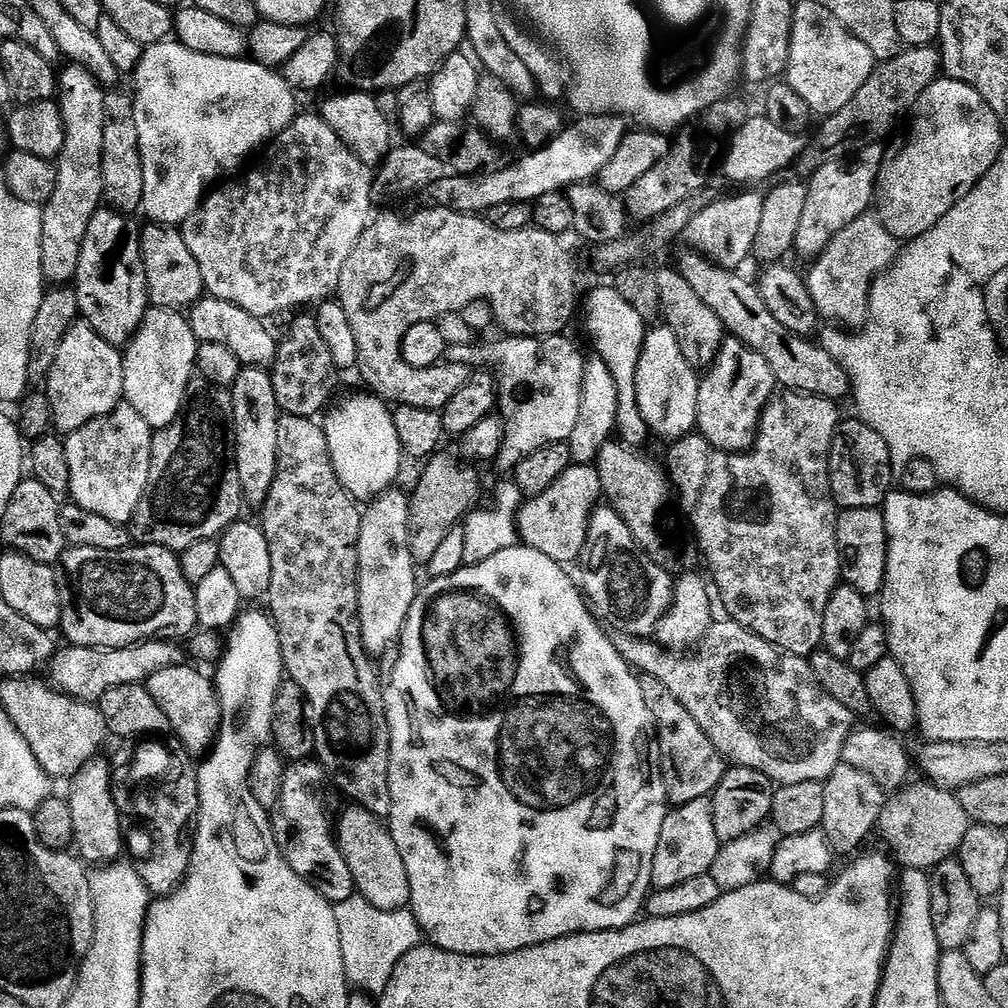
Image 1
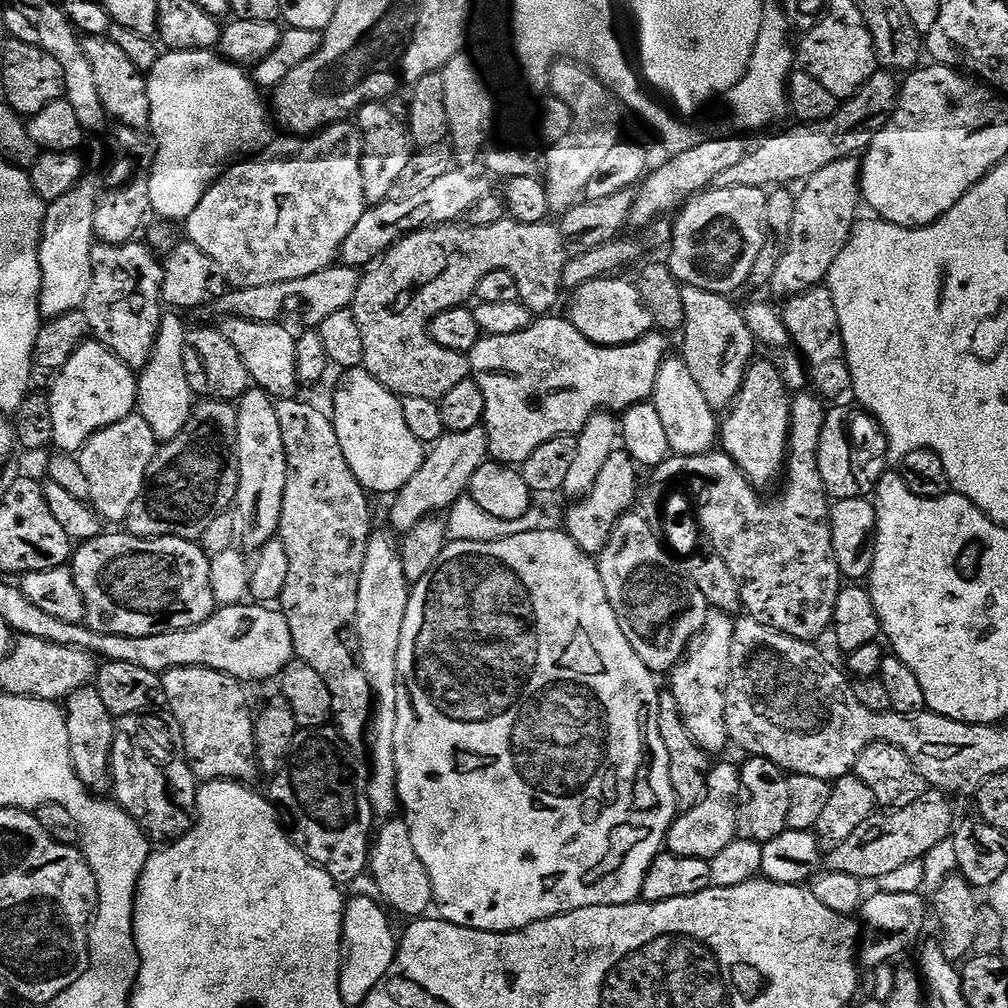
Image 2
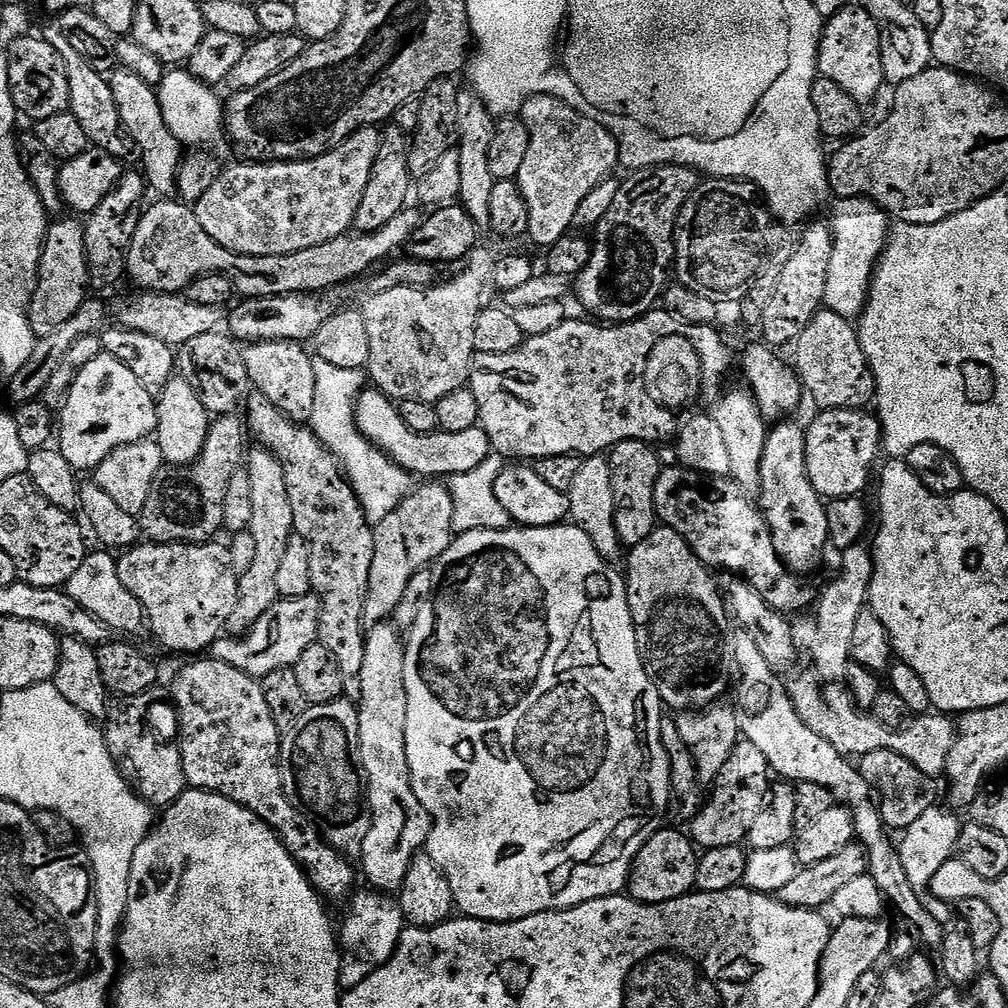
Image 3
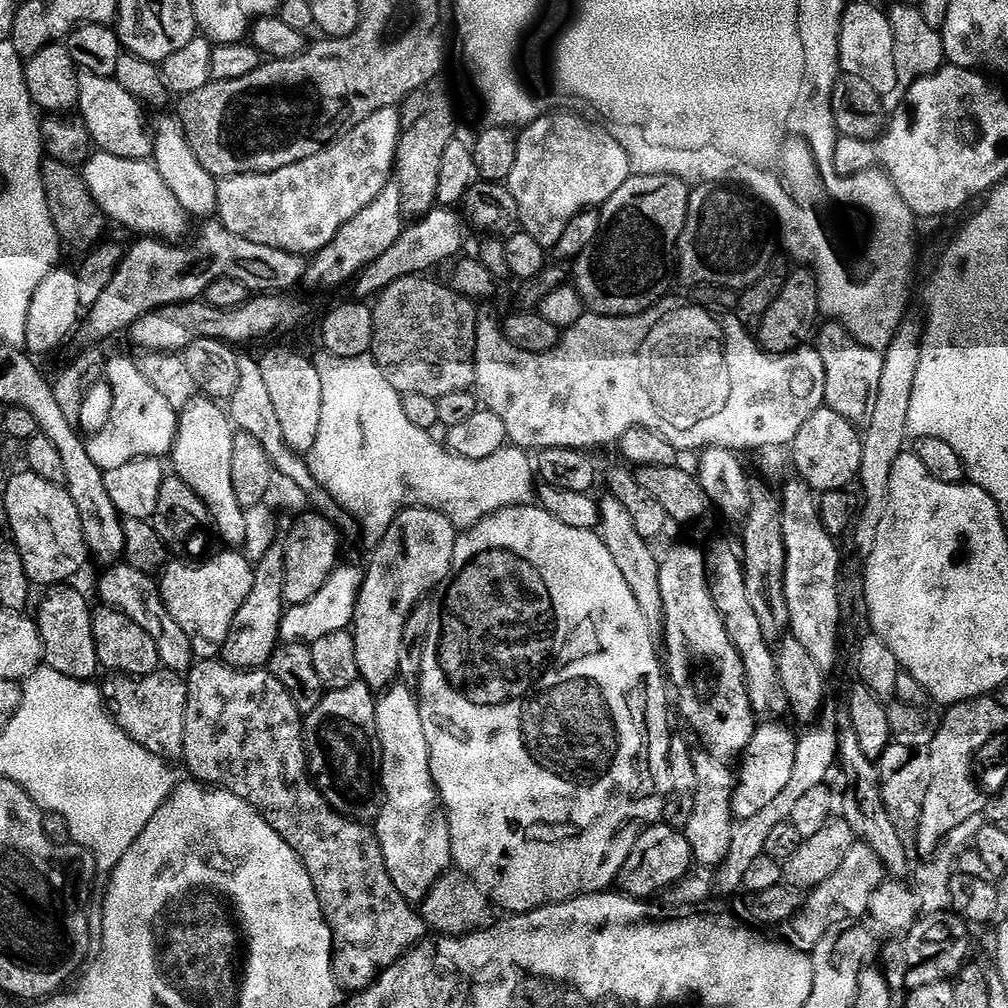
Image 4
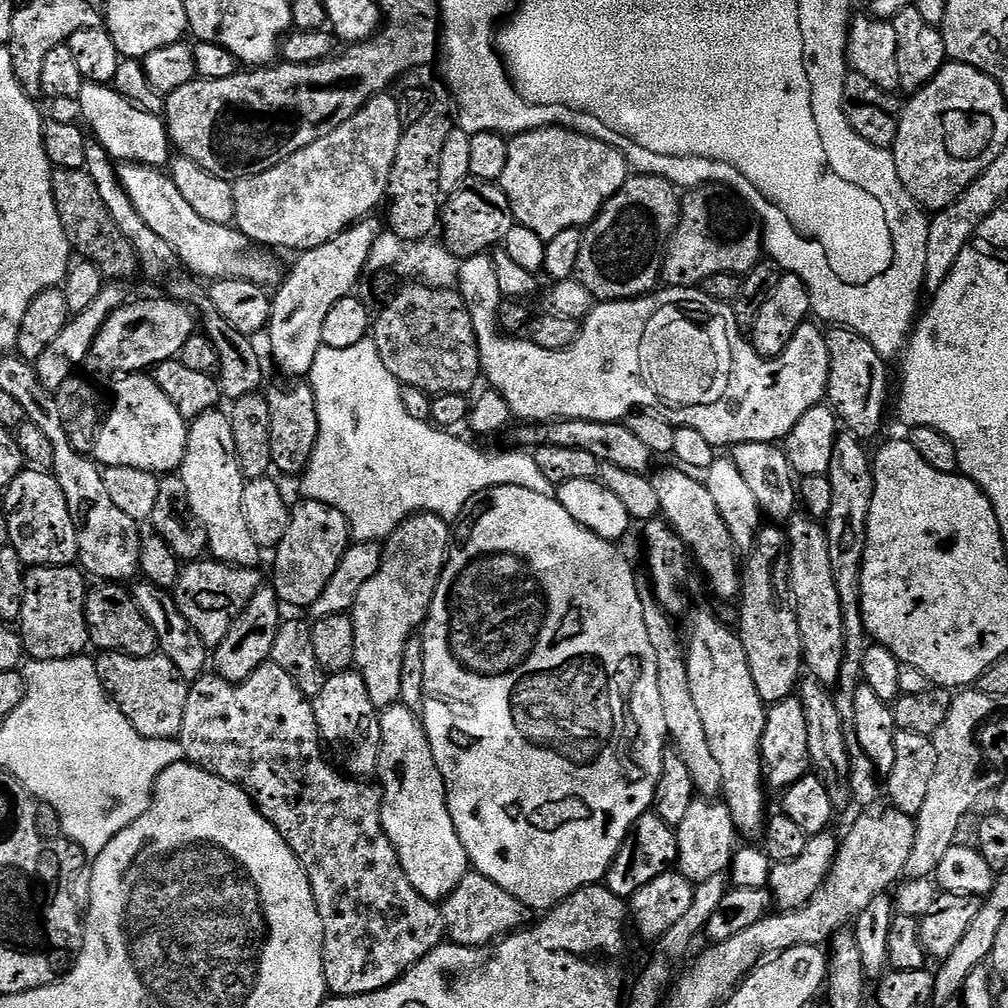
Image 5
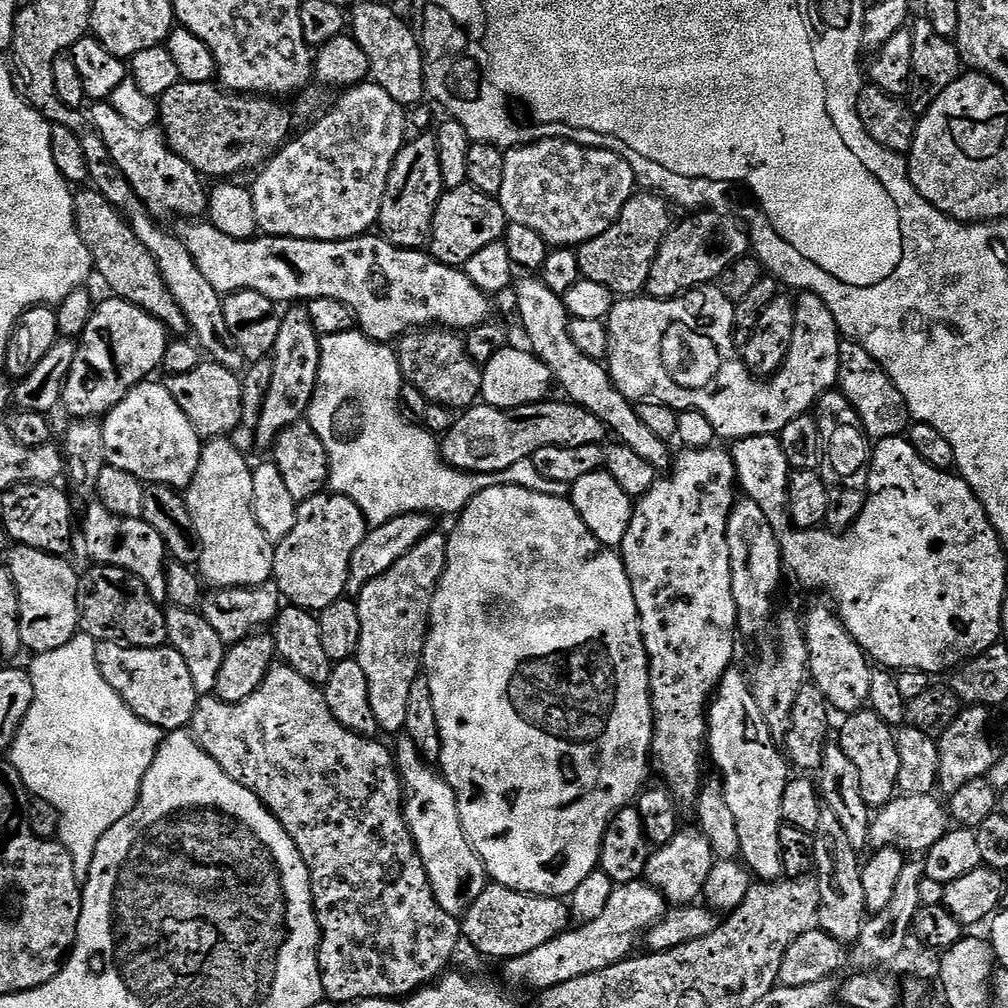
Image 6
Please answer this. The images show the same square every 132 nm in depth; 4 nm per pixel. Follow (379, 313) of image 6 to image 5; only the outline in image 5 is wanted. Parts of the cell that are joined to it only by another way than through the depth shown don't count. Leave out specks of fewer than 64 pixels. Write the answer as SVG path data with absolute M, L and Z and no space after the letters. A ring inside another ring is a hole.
M121 163L118 168L120 184L130 194L135 209L142 214L142 220L158 238L170 242L176 251L181 265L189 273L208 282L218 280L249 280L261 286L279 285L282 279L280 264L273 253L263 246L257 246L242 235L235 227L227 224L206 222L178 194L178 186L174 186L171 175L167 171L152 168L149 164ZM189 268L189 269L188 269ZM197 272L197 273L196 273ZM205 276L205 277L204 277Z

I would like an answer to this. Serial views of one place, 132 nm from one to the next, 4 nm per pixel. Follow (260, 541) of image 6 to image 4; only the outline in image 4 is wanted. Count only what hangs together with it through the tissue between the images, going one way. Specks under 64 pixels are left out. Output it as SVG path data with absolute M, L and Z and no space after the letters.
M197 398L192 400L178 414L176 421L176 441L172 445L170 453L170 464L174 467L174 474L182 482L186 482L186 486L190 486L190 490L194 490L194 494L198 494L198 498L202 498L202 502L208 507L208 512L212 516L212 524L214 532L225 540L225 545L240 546L245 539L245 509L241 508L240 503L234 498L233 483L230 482L230 453L234 451L234 425L225 409L221 407L217 401L207 398Z

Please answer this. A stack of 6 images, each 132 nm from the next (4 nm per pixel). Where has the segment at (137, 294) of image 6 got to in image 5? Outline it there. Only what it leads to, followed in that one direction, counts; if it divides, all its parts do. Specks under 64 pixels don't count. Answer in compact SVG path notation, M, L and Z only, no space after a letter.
M55 169L52 173L52 193L68 242L79 255L80 252L84 255L81 257L85 261L97 264L105 277L115 278L120 282L130 279L136 268L138 272L141 267L140 257L134 246L126 242L114 218L110 218L110 210L106 210L106 202L102 202L102 194L98 194L98 186L94 186L94 178L90 178L87 170Z

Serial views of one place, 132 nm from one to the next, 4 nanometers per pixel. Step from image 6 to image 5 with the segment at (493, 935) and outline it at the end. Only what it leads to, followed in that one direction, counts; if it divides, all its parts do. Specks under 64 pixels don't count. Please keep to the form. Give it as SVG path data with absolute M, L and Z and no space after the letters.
M475 870L469 871L468 876L442 901L442 911L447 939L463 948L482 948L505 936L511 936L525 927L527 920L524 919L530 916L529 909L525 908L524 903L518 898L514 898L514 894L502 890L502 886L490 882L490 878Z

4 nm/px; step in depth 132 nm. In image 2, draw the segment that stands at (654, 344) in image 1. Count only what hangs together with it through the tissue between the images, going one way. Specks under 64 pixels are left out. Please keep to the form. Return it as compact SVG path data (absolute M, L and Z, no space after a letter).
M667 357L660 365L650 403L657 408L662 420L669 453L677 456L702 455L717 447L718 414L712 409L710 402L706 402L698 382L694 382L693 375L681 357Z

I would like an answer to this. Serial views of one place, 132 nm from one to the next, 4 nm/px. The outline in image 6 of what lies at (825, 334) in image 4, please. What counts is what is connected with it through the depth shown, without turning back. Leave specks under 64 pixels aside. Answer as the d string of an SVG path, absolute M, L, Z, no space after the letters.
M858 342L841 343L838 388L854 406L869 437L899 436L909 427L910 413L904 405L902 394L896 388L896 383Z

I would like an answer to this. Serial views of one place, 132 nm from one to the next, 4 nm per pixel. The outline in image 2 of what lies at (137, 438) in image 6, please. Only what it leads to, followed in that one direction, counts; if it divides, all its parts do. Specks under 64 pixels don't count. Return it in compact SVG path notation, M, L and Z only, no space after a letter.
M95 342L77 348L64 367L55 373L50 399L53 410L52 444L61 453L76 454L98 430L122 422L137 411L137 373L127 368L115 354Z

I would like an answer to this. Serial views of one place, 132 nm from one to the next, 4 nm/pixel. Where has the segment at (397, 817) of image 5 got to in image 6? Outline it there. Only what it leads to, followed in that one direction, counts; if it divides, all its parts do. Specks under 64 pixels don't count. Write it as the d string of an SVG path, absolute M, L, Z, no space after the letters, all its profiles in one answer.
M405 734L397 740L400 741L394 747L394 763L404 790L404 817L408 829L426 866L426 874L430 878L430 886L434 890L438 906L442 906L446 914L463 917L468 907L478 898L478 894L482 894L490 877L462 830L452 787L431 763L424 760L415 741Z

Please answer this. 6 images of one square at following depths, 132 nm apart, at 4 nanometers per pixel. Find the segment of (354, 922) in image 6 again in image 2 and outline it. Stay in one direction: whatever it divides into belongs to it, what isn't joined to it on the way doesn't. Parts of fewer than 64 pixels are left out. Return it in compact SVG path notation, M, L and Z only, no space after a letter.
M175 668L163 673L164 700L166 708L172 711L174 719L180 723L180 736L184 739L182 755L187 760L190 770L197 781L234 780L252 782L258 776L256 763L256 743L254 742L254 708L248 705L248 696L244 693L245 685L213 668Z

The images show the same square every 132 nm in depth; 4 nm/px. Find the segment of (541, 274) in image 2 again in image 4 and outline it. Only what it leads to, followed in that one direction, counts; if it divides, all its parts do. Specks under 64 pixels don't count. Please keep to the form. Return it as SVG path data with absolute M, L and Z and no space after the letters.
M407 276L380 293L372 308L374 342L370 355L394 390L403 395L424 394L436 400L442 394L467 392L475 385L478 311L471 299L458 295L443 283L435 284L428 279L432 278Z

